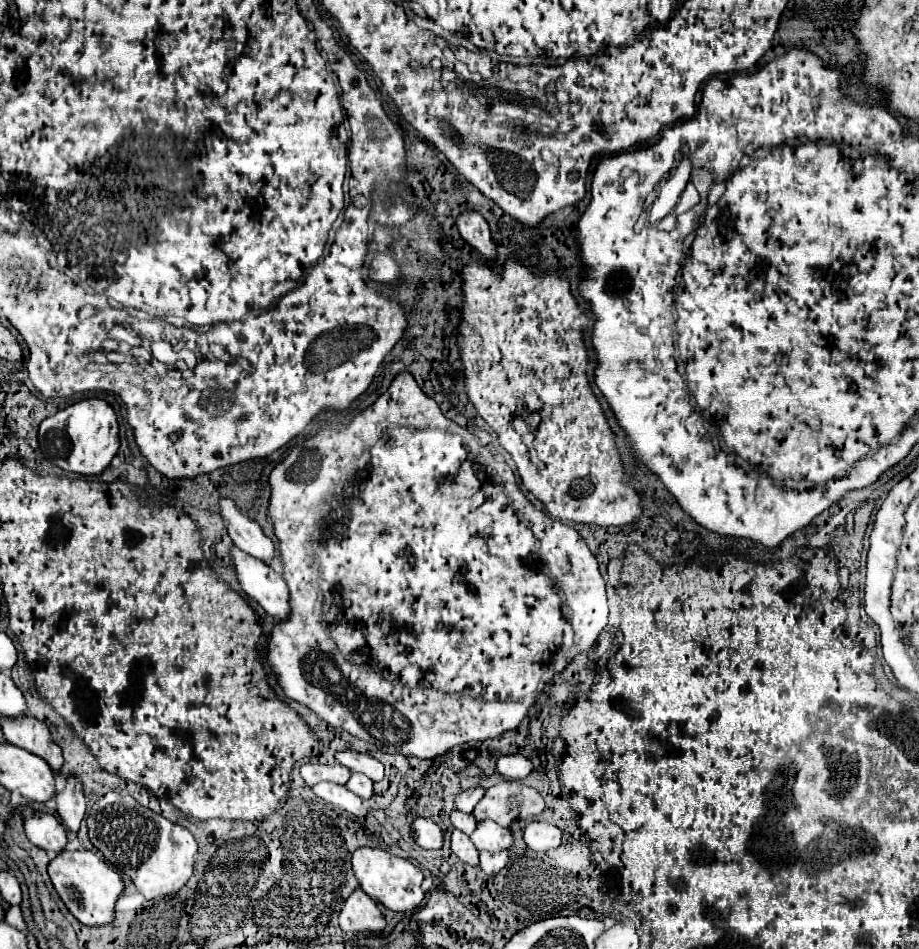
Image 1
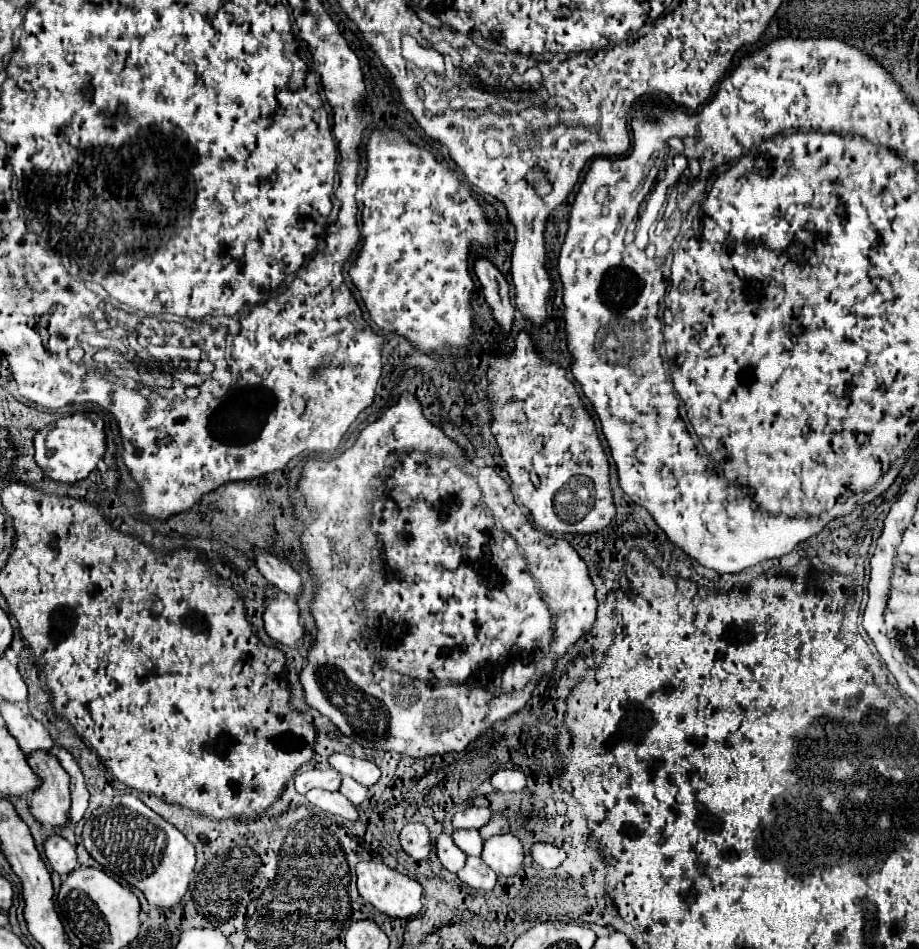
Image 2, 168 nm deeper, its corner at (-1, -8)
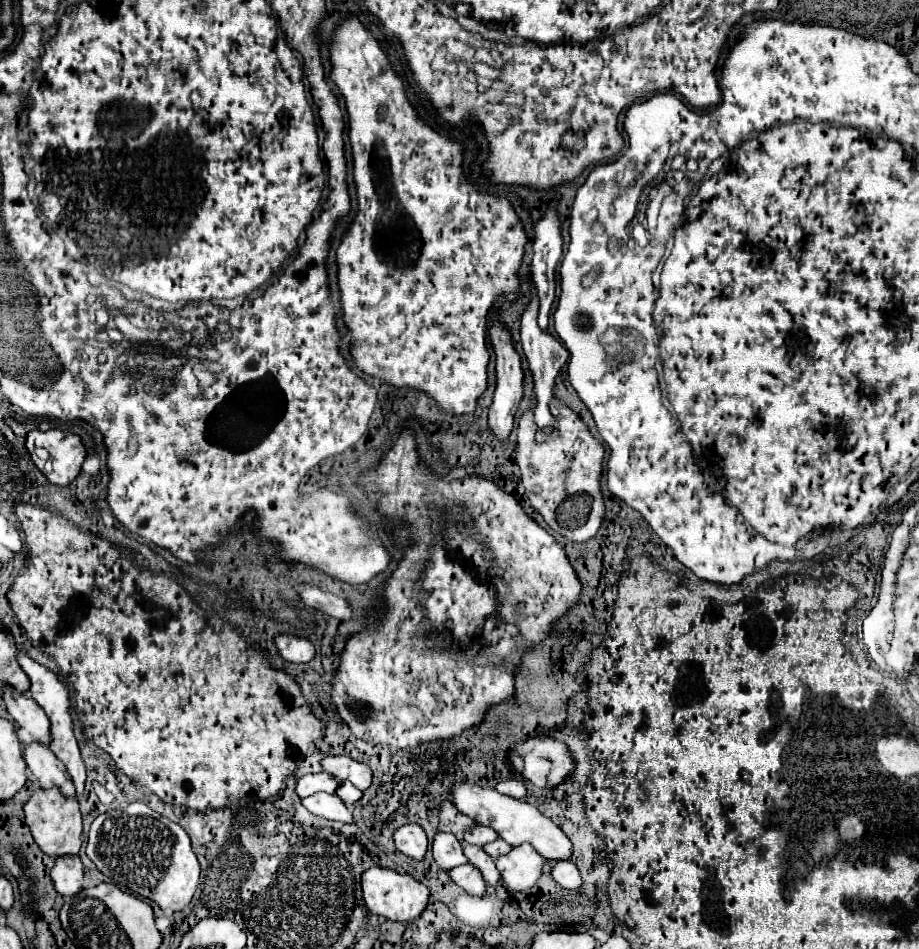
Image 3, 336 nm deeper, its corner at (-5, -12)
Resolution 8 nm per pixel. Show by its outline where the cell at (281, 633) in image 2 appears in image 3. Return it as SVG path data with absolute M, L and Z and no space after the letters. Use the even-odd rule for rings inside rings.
M280 633L274 637L278 653L290 661L290 663L308 663L314 657L314 645L310 639L292 635L292 633Z

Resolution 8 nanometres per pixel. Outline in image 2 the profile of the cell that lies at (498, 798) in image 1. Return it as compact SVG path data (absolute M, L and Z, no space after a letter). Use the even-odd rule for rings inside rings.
M492 815L492 821L484 829L480 829L480 837L486 841L492 835L502 835L502 833L508 833L508 831L510 831L508 821L502 815Z

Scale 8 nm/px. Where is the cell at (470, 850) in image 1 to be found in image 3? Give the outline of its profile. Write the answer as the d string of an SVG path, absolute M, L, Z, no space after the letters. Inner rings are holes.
M436 833L432 853L434 853L434 861L444 871L450 871L450 869L454 869L458 865L468 863L466 855L462 853L462 845L458 843L458 839L452 833Z

